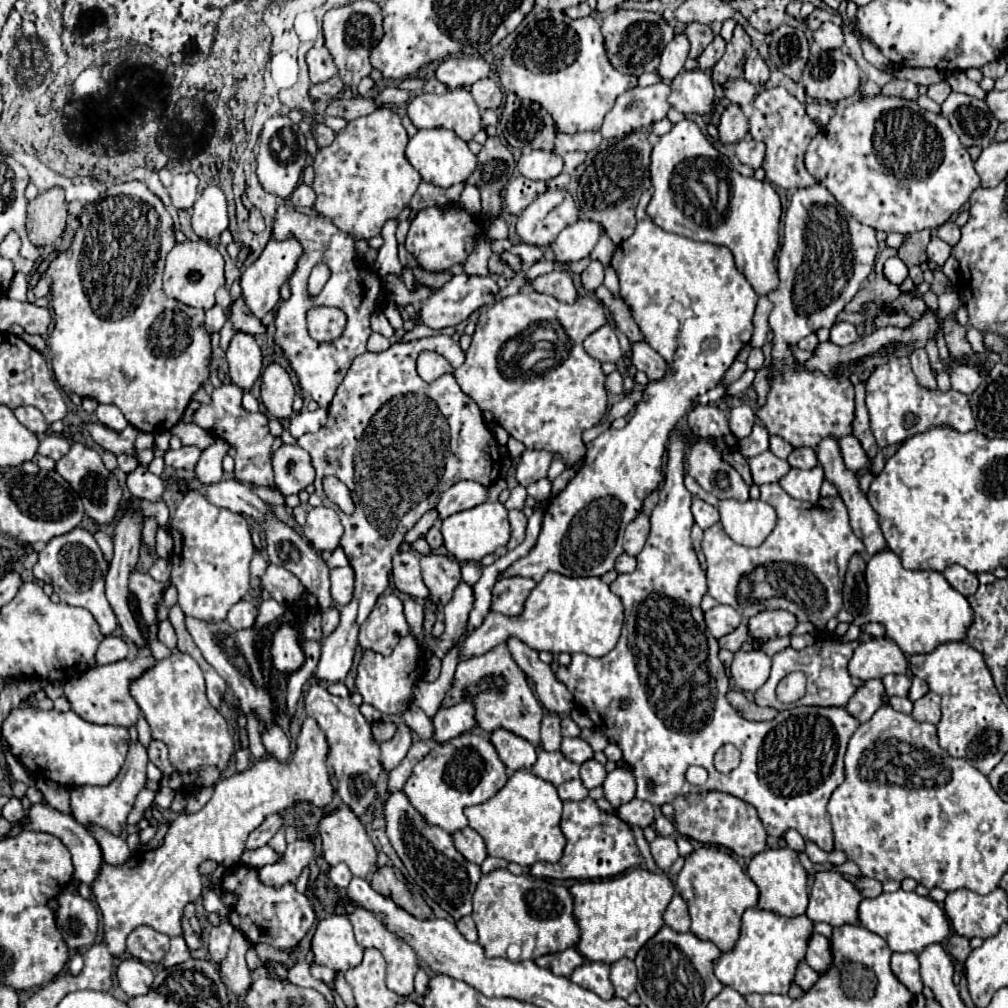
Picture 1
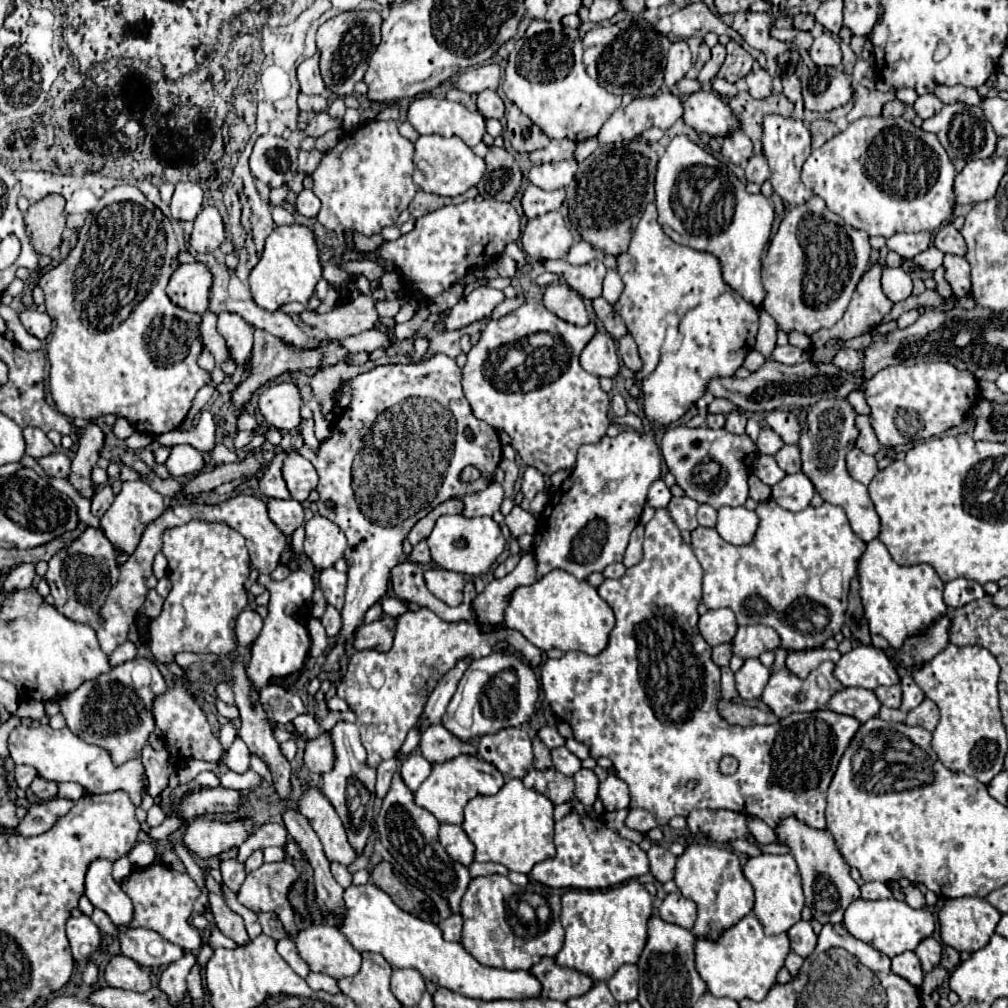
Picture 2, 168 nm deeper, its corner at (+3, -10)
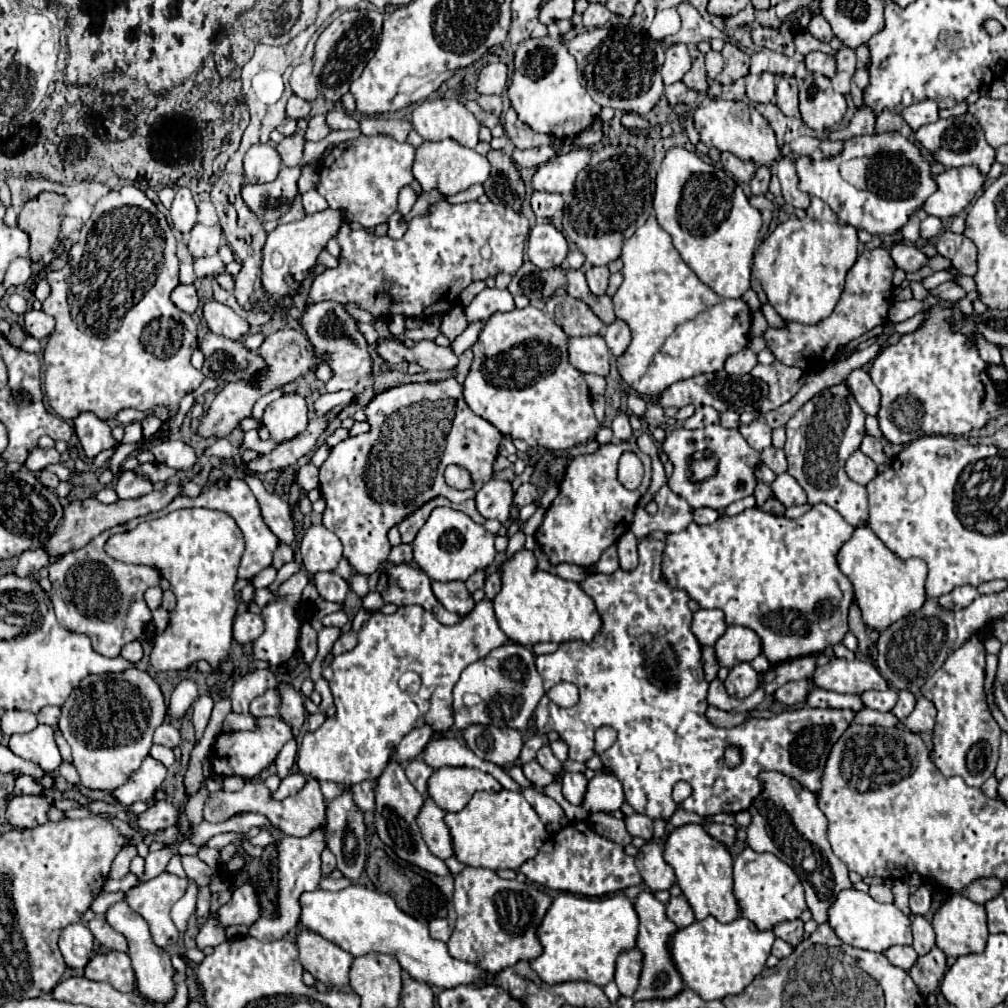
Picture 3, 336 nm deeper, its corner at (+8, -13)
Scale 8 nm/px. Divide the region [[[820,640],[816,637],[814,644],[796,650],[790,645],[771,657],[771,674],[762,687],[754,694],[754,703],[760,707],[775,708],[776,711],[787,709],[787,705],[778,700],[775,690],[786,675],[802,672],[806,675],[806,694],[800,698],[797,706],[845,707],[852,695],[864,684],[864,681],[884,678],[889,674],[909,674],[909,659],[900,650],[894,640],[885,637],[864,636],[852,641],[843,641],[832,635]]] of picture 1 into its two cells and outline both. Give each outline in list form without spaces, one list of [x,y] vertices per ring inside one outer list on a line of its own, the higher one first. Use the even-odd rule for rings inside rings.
[[[825,635],[829,638],[820,640],[816,637],[814,644],[806,648],[796,650],[790,645],[781,652],[771,657],[771,674],[762,687],[754,694],[754,703],[760,707],[775,708],[776,711],[787,709],[787,705],[778,700],[775,690],[778,683],[786,675],[802,672],[806,675],[806,694],[800,698],[797,706],[819,706],[819,707],[845,707],[852,695],[864,684],[860,678],[855,678],[848,672],[848,663],[854,655],[858,646],[862,645],[864,636],[852,641],[843,641],[841,638],[834,638],[832,635]]]
[[[866,637],[854,651],[848,672],[867,681],[889,674],[909,674],[909,659],[894,640],[885,637]]]

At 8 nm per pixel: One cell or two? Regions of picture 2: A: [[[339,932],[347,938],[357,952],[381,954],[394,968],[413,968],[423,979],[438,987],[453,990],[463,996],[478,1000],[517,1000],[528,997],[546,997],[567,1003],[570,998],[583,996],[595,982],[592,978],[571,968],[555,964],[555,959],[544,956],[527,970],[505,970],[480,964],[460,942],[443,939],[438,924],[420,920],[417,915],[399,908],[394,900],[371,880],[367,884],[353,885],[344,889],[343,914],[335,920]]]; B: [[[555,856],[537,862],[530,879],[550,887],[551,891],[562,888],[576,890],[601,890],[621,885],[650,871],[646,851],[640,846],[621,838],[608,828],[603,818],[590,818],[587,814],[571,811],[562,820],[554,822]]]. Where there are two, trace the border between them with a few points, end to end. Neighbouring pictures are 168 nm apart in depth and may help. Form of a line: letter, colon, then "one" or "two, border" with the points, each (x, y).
A: two, border (529, 971), (539, 983), (540, 996)
B: one

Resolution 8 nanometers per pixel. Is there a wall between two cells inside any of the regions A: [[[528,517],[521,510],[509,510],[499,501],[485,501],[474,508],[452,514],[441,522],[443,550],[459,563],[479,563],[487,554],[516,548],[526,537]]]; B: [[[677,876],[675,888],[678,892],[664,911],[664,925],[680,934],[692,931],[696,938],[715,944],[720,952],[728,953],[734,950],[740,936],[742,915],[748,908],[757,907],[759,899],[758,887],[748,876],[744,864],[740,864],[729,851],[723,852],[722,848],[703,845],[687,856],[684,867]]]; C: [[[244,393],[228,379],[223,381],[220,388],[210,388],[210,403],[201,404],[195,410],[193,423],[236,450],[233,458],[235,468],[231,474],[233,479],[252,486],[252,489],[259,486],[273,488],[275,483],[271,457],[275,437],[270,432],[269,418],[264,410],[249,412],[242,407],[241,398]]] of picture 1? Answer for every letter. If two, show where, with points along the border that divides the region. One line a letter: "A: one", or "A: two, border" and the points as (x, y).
A: two, border (508, 511), (507, 516), (511, 531), (506, 548)
B: two, border (677, 893), (685, 902), (690, 918), (690, 930)
C: one

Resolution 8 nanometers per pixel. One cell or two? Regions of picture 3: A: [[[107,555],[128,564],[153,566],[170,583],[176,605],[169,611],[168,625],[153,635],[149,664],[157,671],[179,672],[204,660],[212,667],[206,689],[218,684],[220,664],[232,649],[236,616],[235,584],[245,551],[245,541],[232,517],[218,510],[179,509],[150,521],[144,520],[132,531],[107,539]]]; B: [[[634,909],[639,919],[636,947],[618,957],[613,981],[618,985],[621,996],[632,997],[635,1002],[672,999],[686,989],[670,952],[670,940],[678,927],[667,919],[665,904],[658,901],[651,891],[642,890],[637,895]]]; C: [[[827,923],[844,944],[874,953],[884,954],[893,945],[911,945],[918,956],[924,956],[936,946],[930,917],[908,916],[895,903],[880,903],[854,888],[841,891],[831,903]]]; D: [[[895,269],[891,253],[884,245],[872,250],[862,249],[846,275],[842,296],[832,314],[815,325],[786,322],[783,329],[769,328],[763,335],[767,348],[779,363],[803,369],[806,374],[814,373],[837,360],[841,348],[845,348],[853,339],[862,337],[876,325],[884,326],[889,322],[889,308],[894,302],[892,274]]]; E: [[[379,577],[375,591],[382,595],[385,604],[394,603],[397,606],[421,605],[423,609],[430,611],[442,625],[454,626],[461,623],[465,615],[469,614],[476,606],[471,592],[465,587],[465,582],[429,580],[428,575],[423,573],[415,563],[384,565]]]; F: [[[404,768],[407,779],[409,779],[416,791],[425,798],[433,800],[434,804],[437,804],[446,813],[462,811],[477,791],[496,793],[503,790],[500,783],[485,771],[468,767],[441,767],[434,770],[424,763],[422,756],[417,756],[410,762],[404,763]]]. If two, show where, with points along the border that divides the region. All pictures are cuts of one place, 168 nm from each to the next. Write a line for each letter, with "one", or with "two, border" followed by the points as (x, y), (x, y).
A: one
B: two, border (634, 948), (641, 954), (641, 969), (638, 983), (632, 996)
C: two, border (911, 916), (911, 934), (913, 938), (911, 944)
D: one
E: two, border (431, 580), (430, 588), (433, 595), (448, 610), (458, 612), (464, 616)
F: two, border (434, 770), (426, 782), (425, 795)

